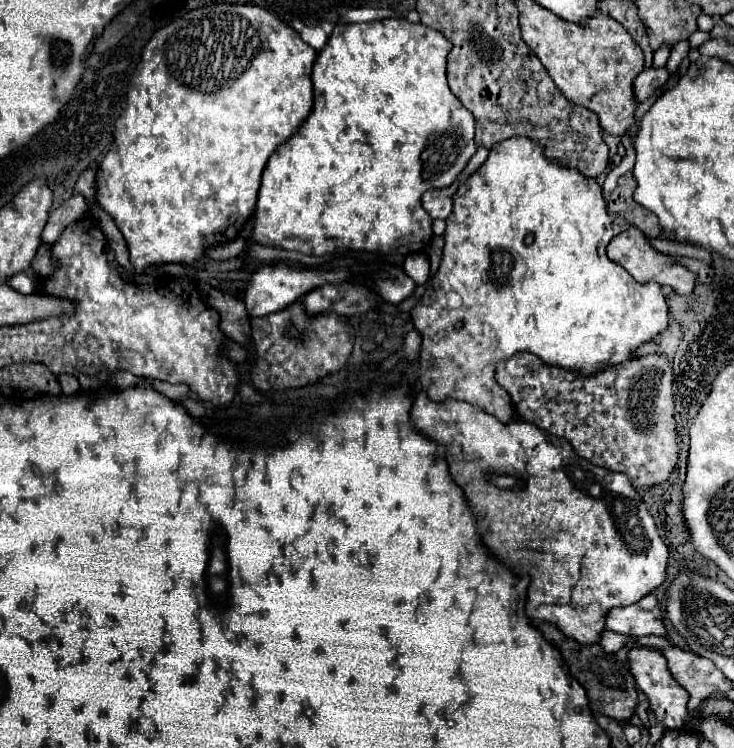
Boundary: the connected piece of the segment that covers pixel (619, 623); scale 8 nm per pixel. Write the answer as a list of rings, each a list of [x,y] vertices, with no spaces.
[[[646,595],[634,605],[610,609],[606,613],[606,629],[628,637],[664,635],[662,613],[656,597]]]

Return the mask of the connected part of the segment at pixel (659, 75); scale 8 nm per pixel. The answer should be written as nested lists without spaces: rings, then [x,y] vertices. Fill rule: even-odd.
[[[644,69],[636,79],[634,79],[634,97],[638,103],[646,101],[648,97],[654,95],[656,89],[660,89],[668,81],[670,73],[666,69]]]

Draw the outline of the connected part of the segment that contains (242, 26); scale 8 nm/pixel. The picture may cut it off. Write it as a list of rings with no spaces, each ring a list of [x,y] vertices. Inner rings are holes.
[[[208,5],[194,9],[170,25],[158,29],[152,39],[146,43],[142,51],[142,61],[138,63],[128,97],[126,97],[126,109],[118,117],[114,127],[114,143],[112,149],[104,155],[102,165],[96,171],[96,203],[114,219],[116,227],[126,239],[130,263],[136,273],[144,273],[146,269],[154,265],[166,265],[166,263],[194,263],[200,257],[206,255],[206,251],[214,245],[234,241],[248,219],[254,213],[256,195],[260,189],[260,177],[268,163],[268,157],[276,151],[278,145],[288,141],[298,129],[300,123],[306,121],[306,117],[312,111],[314,105],[314,85],[312,85],[312,67],[316,61],[316,51],[302,41],[302,37],[282,23],[278,17],[274,17],[270,11],[254,5]]]

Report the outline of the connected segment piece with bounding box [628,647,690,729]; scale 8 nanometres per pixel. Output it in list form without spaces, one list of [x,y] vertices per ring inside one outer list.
[[[632,647],[628,651],[628,661],[630,661],[630,673],[636,679],[636,685],[644,691],[644,695],[650,701],[650,711],[656,715],[656,719],[670,727],[670,729],[682,729],[688,725],[690,721],[690,713],[688,713],[688,691],[672,677],[666,659],[660,651],[654,649],[646,649],[646,647]]]

